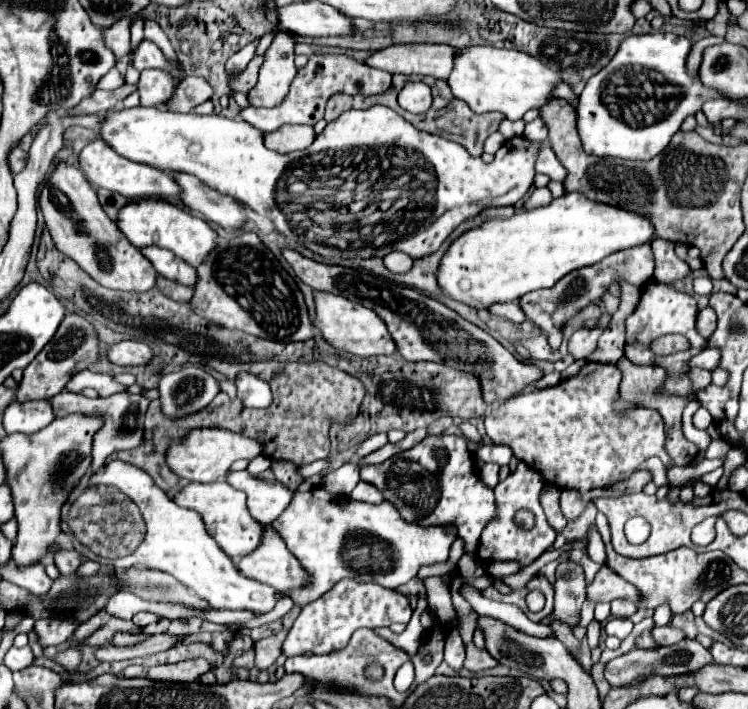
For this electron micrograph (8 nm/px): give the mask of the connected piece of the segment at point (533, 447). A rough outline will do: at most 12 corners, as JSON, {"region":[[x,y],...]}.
{"region":[[587,362],[491,404],[487,436],[559,488],[607,488],[665,454],[655,410],[613,412]]}

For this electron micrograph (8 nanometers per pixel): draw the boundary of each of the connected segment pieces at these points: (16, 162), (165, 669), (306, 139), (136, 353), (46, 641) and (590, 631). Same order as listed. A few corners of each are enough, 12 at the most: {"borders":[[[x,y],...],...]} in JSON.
{"borders":[[[19,146],[9,152],[13,176],[23,170],[27,154]],[[205,658],[153,666],[155,682],[193,682],[213,666]],[[283,126],[265,134],[277,152],[305,150],[315,138],[311,126]],[[125,340],[105,350],[117,366],[149,364],[153,352],[145,342]],[[39,620],[33,630],[43,648],[59,646],[75,632],[71,620]],[[593,619],[586,633],[588,645],[599,645],[601,623]]]}

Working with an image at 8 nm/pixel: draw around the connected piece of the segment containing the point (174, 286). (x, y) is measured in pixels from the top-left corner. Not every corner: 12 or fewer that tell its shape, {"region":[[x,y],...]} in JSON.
{"region":[[157,276],[157,288],[177,302],[189,302],[193,288]]}

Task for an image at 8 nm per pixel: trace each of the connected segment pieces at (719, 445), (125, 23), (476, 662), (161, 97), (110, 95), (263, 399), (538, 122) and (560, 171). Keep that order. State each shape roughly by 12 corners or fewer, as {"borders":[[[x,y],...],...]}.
{"borders":[[[723,439],[713,440],[705,458],[725,462],[731,445]],[[129,18],[103,30],[117,58],[131,52]],[[473,642],[465,646],[465,668],[479,672],[497,666],[485,648]],[[143,70],[137,86],[141,106],[163,106],[173,78]],[[135,84],[117,90],[97,90],[77,108],[89,114],[121,106]],[[237,374],[245,408],[267,408],[271,388],[255,374]],[[537,116],[523,132],[529,140],[545,140],[545,122]],[[545,144],[537,158],[537,172],[563,182],[567,170],[551,146]]]}

